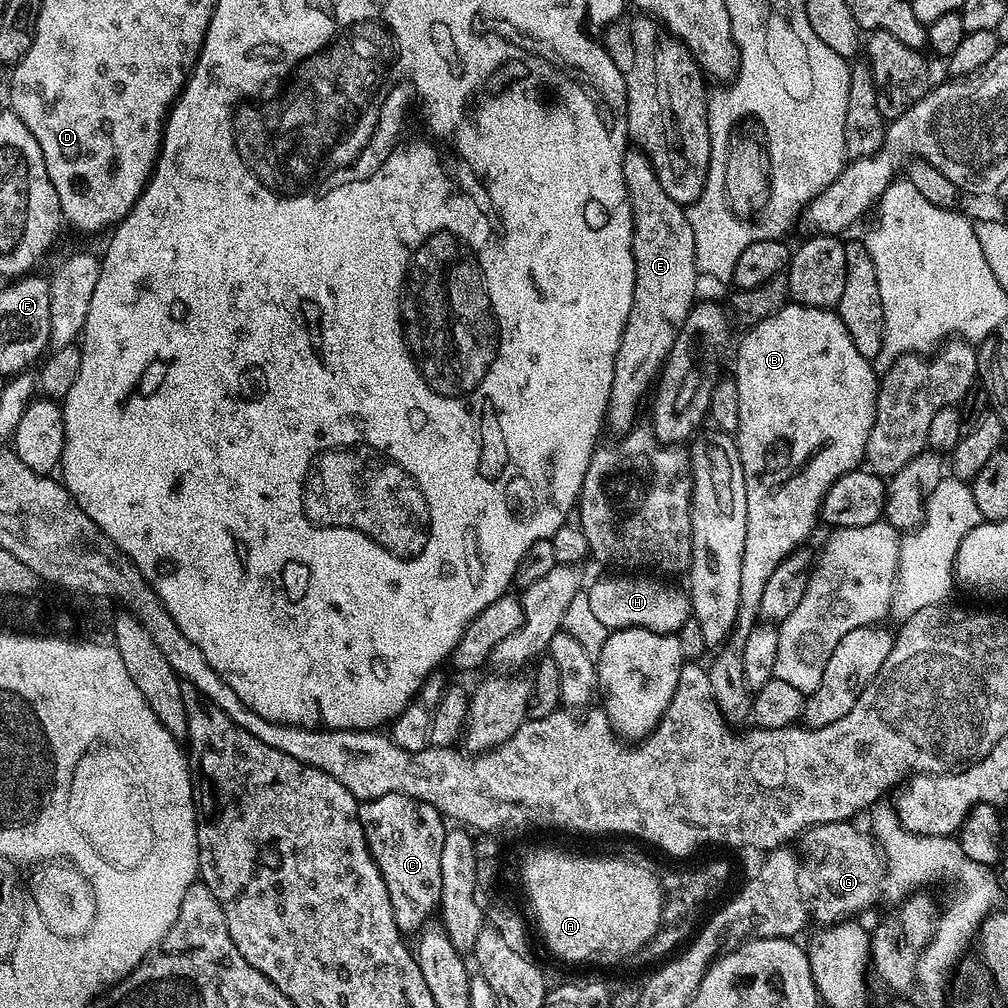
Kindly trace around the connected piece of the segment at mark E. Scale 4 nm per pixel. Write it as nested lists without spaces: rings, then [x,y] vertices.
[[[632,146],[627,149],[622,158],[622,178],[628,187],[628,201],[632,207],[632,253],[634,254],[634,302],[630,306],[630,314],[626,318],[626,326],[622,330],[622,338],[618,342],[618,354],[614,358],[614,382],[610,386],[610,398],[608,399],[608,415],[606,417],[607,427],[613,428],[613,433],[623,434],[637,423],[636,415],[640,412],[640,403],[644,400],[644,395],[649,395],[650,389],[653,387],[654,381],[657,379],[658,373],[668,356],[671,347],[674,346],[674,340],[678,338],[679,331],[682,330],[683,323],[686,322],[688,312],[691,311],[696,296],[696,276],[698,277],[698,269],[696,267],[696,251],[694,250],[694,230],[688,221],[688,214],[685,205],[674,202],[674,198],[670,198],[670,194],[666,194],[666,189],[662,186],[662,182],[658,182],[658,174],[654,170],[654,166],[650,162],[650,158],[641,149]]]

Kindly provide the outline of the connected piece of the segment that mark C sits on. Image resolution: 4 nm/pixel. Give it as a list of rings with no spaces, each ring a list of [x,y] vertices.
[[[391,792],[363,801],[360,821],[370,854],[386,882],[386,894],[390,894],[390,906],[394,906],[396,925],[401,933],[419,933],[424,921],[440,906],[445,817],[424,800],[415,800],[405,792]]]

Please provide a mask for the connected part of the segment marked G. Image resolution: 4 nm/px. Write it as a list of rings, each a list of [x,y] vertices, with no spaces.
[[[855,823],[819,824],[810,828],[799,837],[799,851],[802,853],[800,865],[799,886],[804,903],[813,921],[817,920],[820,926],[839,924],[840,921],[859,917],[859,912],[864,912],[876,899],[881,899],[884,891],[884,853],[880,845],[867,831],[859,832]]]

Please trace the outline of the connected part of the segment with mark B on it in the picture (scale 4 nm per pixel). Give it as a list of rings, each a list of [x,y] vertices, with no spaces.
[[[789,302],[779,308],[770,318],[758,322],[752,328],[743,333],[744,341],[736,352],[736,373],[734,379],[738,386],[738,430],[734,433],[736,449],[742,462],[742,474],[746,482],[746,546],[742,550],[742,591],[738,597],[738,618],[732,627],[732,633],[724,641],[722,647],[715,653],[712,664],[707,665],[710,678],[710,690],[714,694],[714,702],[718,710],[723,714],[729,725],[736,726],[739,720],[747,721],[752,714],[753,689],[746,682],[746,674],[742,670],[742,650],[746,646],[746,638],[750,638],[752,629],[758,623],[760,607],[762,606],[762,589],[770,574],[774,574],[778,562],[782,562],[791,552],[796,551],[805,543],[804,539],[812,532],[812,527],[818,524],[820,504],[824,501],[825,494],[838,477],[847,472],[855,472],[861,467],[864,460],[866,442],[870,438],[870,430],[874,426],[874,414],[876,413],[876,389],[878,387],[878,372],[873,361],[862,358],[854,346],[854,338],[846,330],[846,326],[840,320],[835,311],[826,308],[807,308],[804,304]]]

